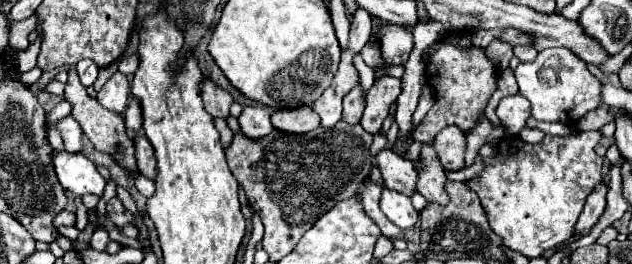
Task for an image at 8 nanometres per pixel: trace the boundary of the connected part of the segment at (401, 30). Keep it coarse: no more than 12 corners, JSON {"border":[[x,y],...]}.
{"border":[[383,22],[377,36],[383,64],[375,80],[387,66],[407,62],[413,50],[413,32],[405,26]]}

